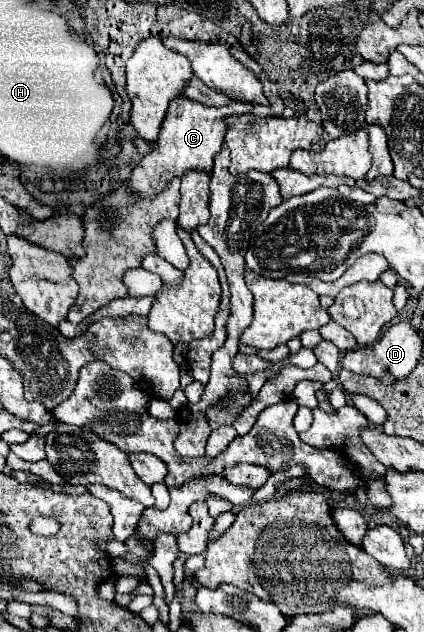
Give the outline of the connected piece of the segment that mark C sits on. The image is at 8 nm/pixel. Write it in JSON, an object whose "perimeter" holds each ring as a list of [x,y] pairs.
{"perimeter":[[[177,97],[175,101],[171,101],[155,149],[147,157],[143,157],[141,163],[131,171],[131,177],[127,179],[127,193],[135,199],[153,199],[157,193],[161,193],[161,189],[165,189],[165,185],[169,185],[169,181],[173,181],[175,177],[183,177],[185,171],[203,171],[211,175],[213,157],[217,155],[217,151],[221,151],[225,137],[223,119],[241,111],[251,113],[253,105],[245,101],[231,101],[225,107],[205,107],[187,97]]]}

